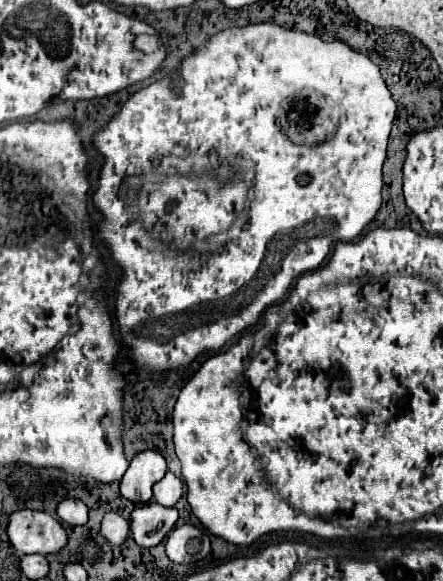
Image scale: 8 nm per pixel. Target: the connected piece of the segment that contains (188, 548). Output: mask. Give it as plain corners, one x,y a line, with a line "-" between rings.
193,525
175,527
165,541
165,553
173,563
195,563
209,555
209,535

